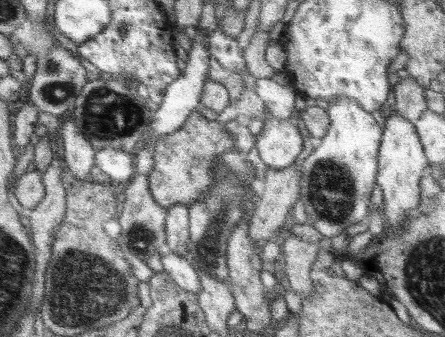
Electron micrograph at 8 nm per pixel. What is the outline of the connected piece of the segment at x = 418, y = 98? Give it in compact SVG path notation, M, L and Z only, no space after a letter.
M414 78L401 80L394 86L396 103L393 106L396 113L409 121L417 121L428 109L424 88Z

